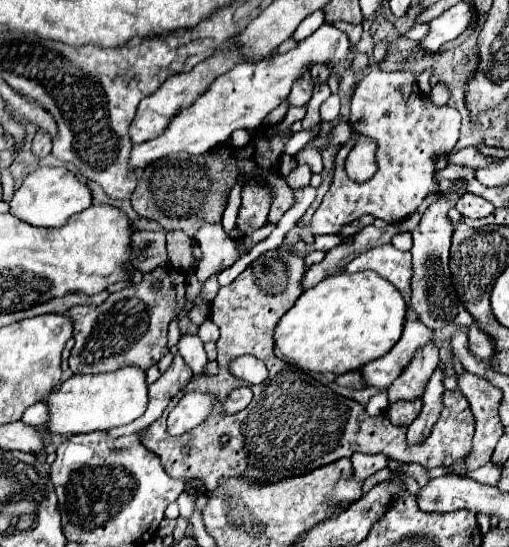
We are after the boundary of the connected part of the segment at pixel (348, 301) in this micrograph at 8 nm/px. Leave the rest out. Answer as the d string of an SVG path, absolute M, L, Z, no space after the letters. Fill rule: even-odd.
M374 271L338 273L338 275L330 275L322 279L318 285L306 289L298 297L294 307L276 325L274 345L288 361L296 363L302 369L316 371L316 373L330 371L334 375L342 375L342 373L360 369L368 361L374 361L386 355L390 347L396 345L396 341L400 339L404 315L406 315L406 303L400 291L396 291L392 283L388 283Z

